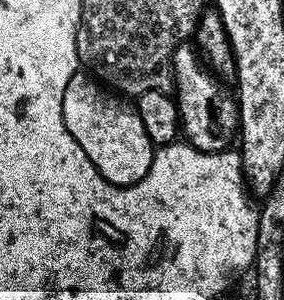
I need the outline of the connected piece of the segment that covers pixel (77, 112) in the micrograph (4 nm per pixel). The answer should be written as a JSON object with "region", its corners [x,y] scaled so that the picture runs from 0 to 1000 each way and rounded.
{"region":[[[275,247],[236,273],[229,350],[215,357],[222,407],[250,460],[292,487],[292,513],[306,513],[359,600],[415,620],[486,613],[518,567],[532,567],[546,503],[532,460],[518,460],[518,433],[504,433],[479,357],[426,333],[437,330],[345,277],[324,250]]]}

